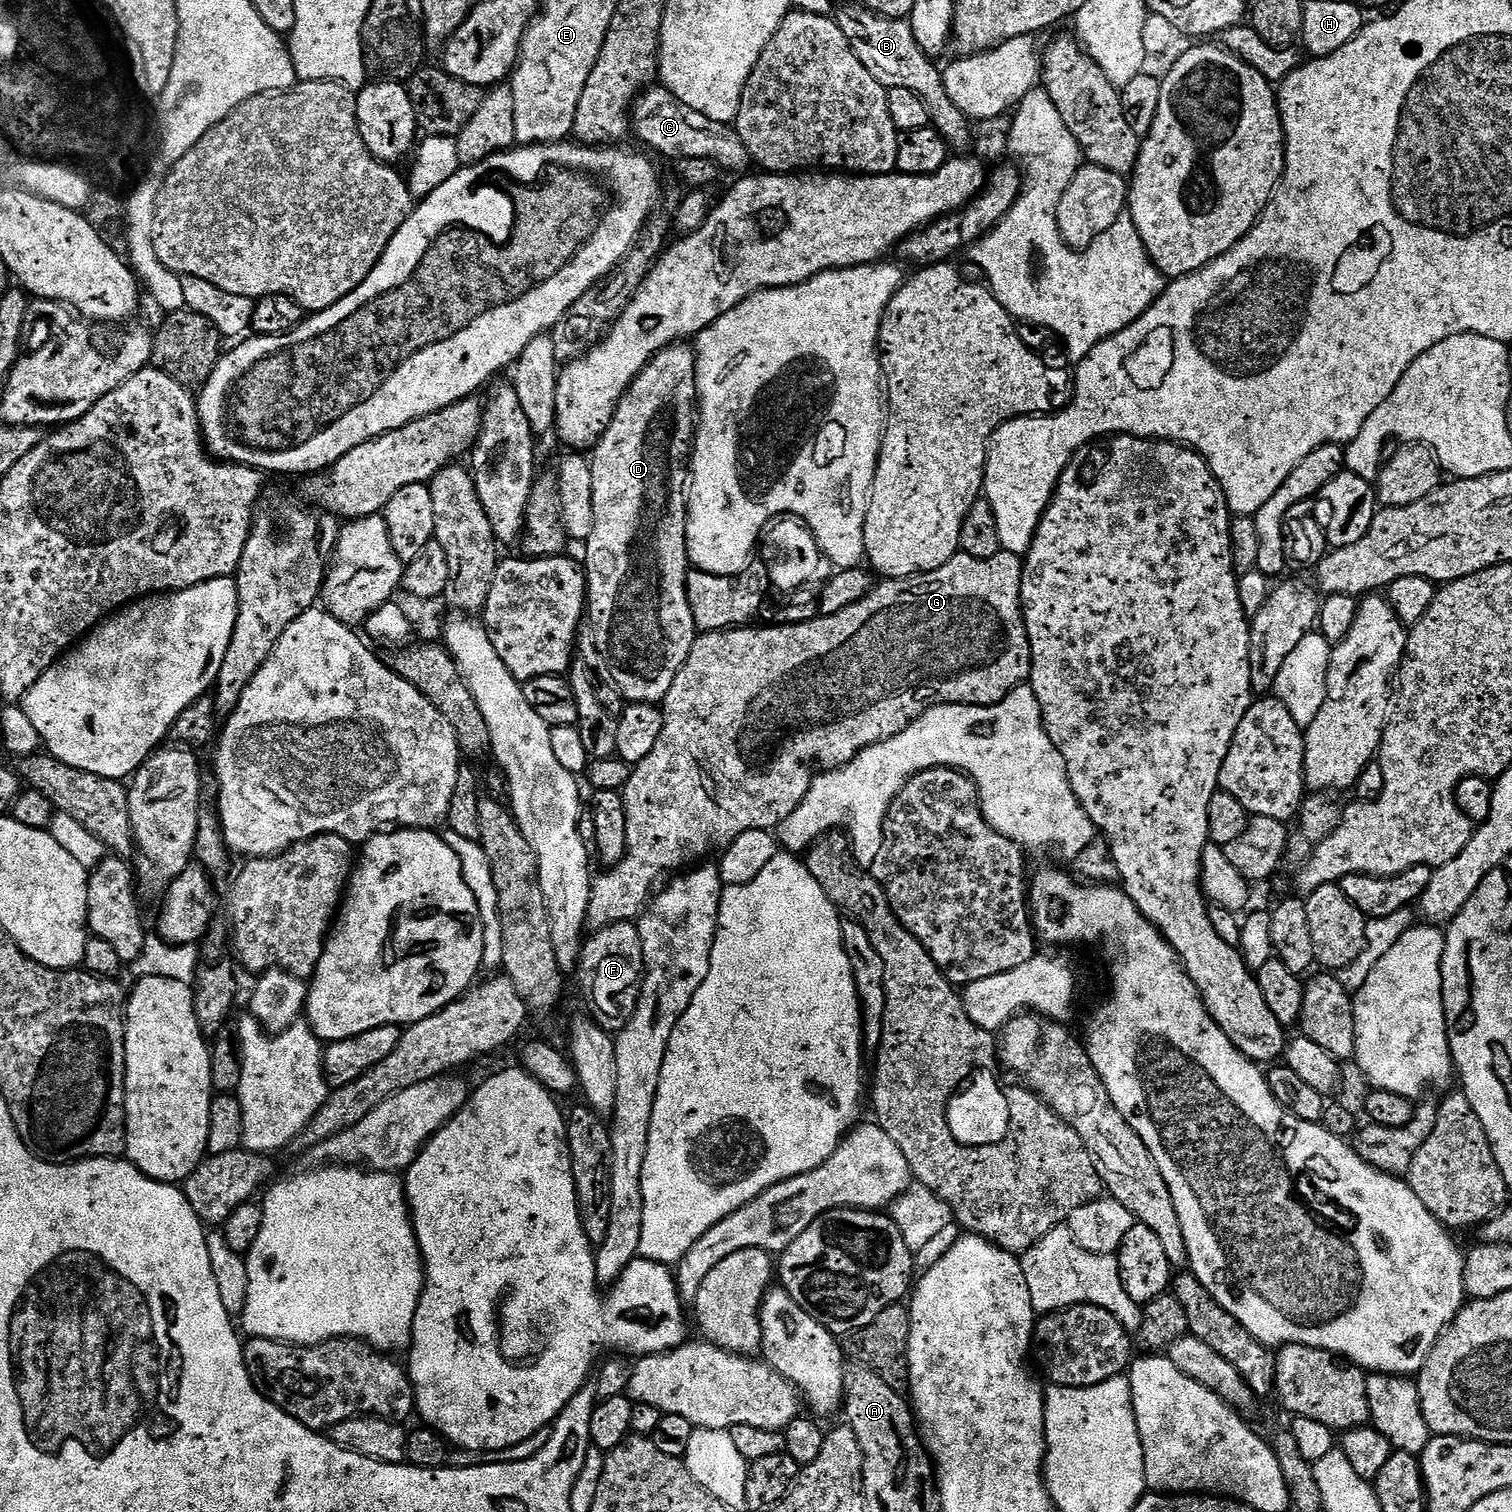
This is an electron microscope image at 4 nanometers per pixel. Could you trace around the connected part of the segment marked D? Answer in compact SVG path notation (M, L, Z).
M677 342L668 345L649 364L636 375L636 381L626 390L616 406L616 413L610 426L604 431L604 436L591 449L590 463L592 466L592 481L594 482L594 530L586 542L588 548L584 552L582 567L588 578L588 603L586 616L592 619L592 628L596 631L596 644L608 655L607 675L618 686L625 701L633 704L659 705L665 694L670 690L678 670L686 662L696 637L694 614L690 610L686 582L690 571L688 558L688 510L686 507L686 485L690 480L690 461L698 427L698 397L696 395L696 353L691 345Z

